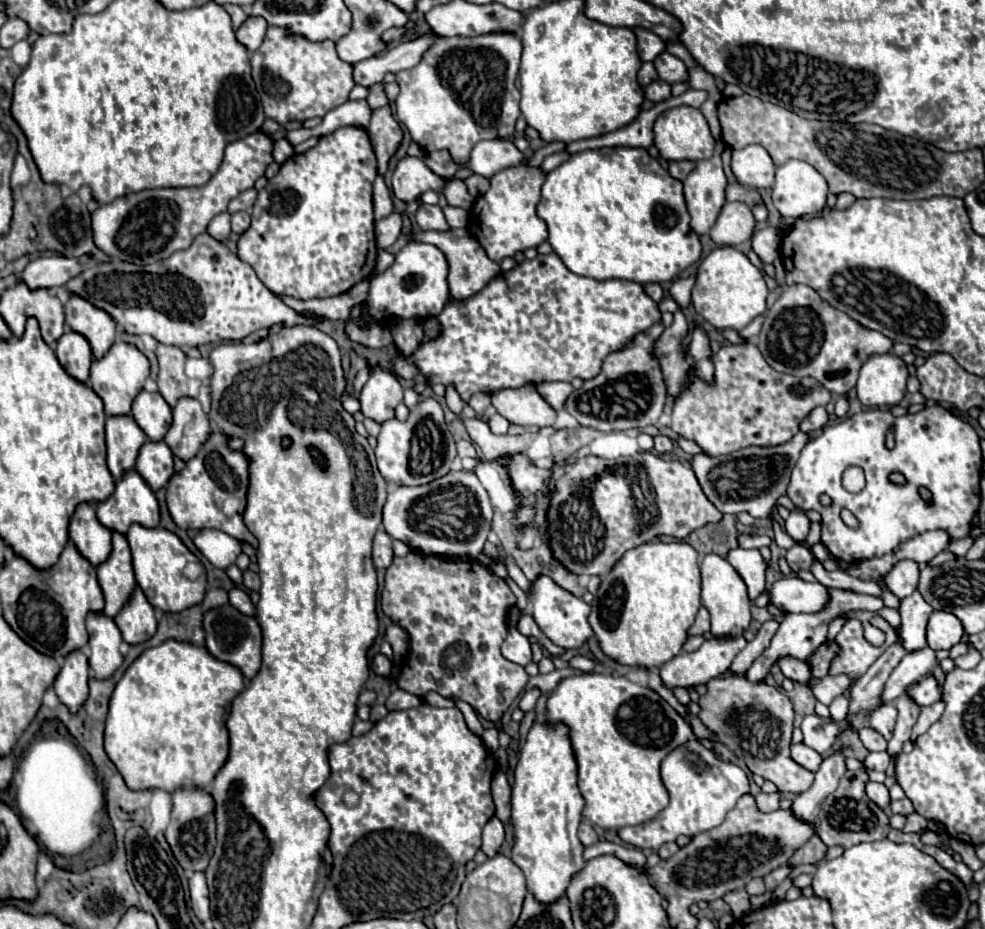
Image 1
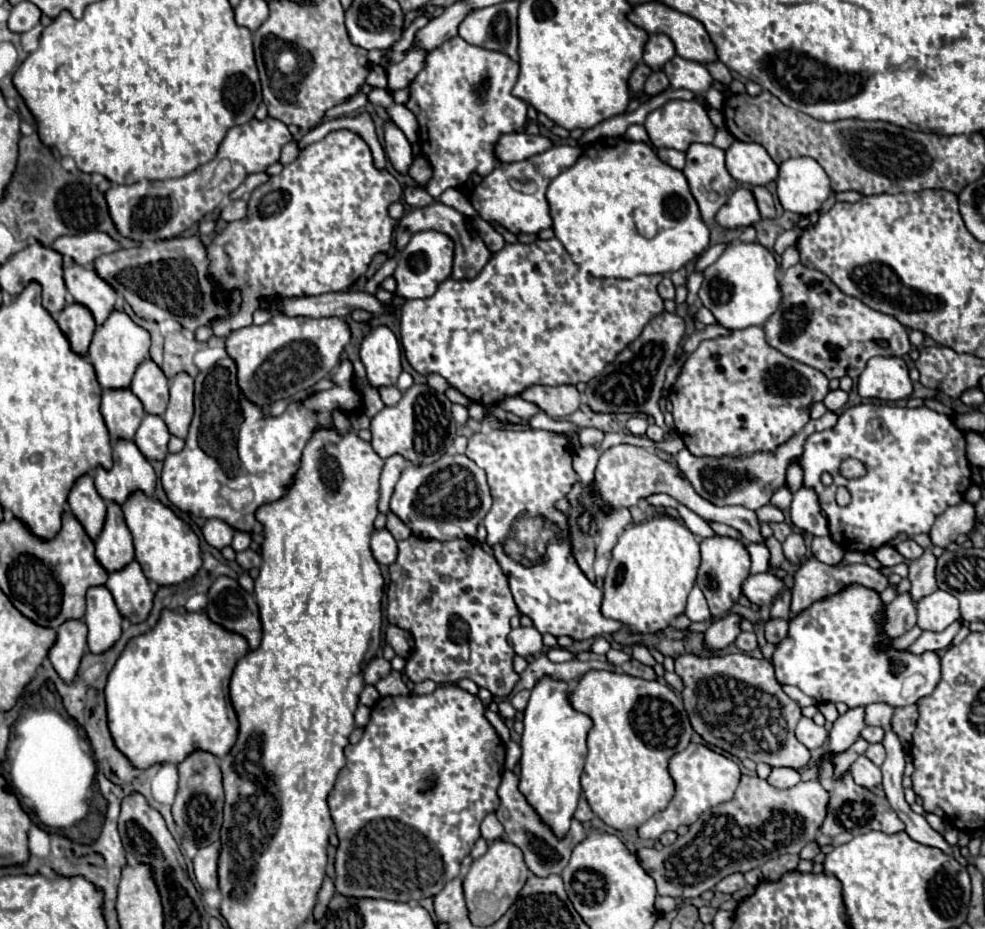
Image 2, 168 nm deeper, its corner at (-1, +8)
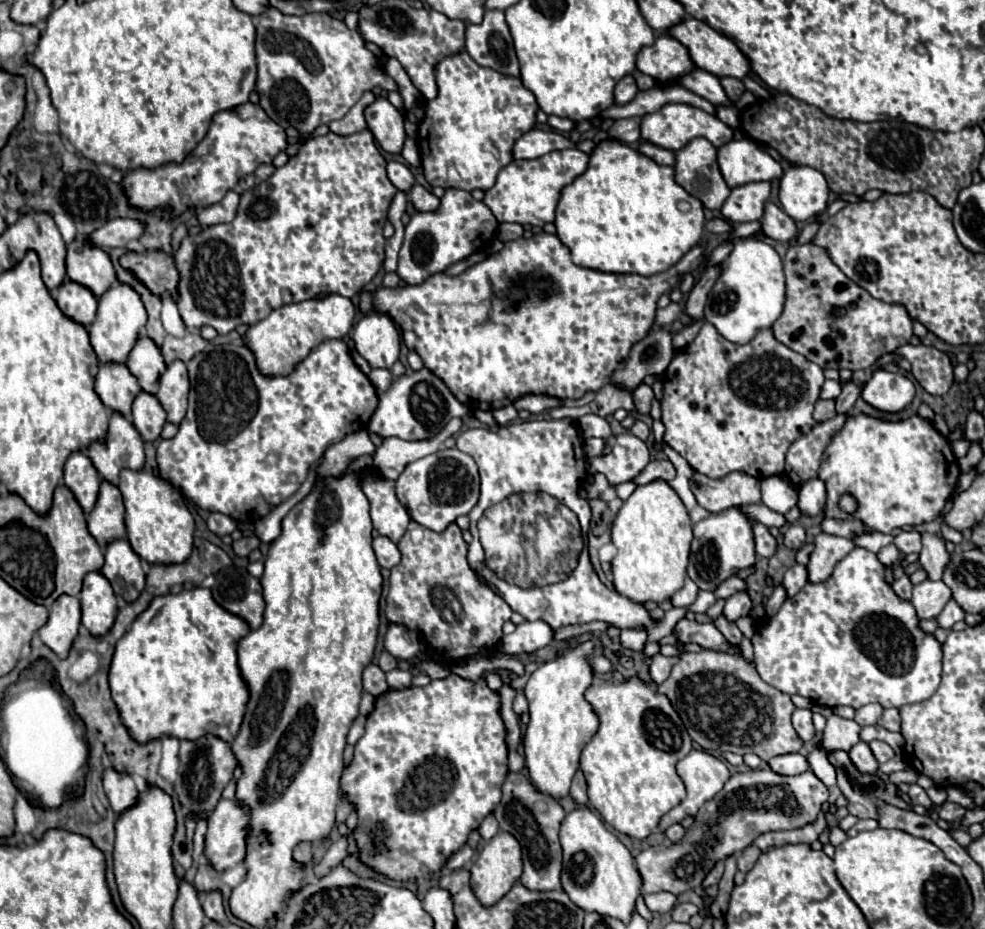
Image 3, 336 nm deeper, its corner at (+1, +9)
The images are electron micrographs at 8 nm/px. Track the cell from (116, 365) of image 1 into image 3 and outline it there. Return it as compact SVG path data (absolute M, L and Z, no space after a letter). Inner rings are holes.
M115 282L97 302L99 302L99 306L97 306L95 324L91 324L87 328L91 346L93 346L99 362L127 362L129 350L135 346L137 338L141 338L141 330L147 324L145 306L133 288L119 284L119 282Z

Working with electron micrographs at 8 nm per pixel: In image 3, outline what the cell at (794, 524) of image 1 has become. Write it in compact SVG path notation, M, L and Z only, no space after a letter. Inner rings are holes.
M817 478L805 482L799 488L797 506L805 516L817 516L825 508L825 484Z

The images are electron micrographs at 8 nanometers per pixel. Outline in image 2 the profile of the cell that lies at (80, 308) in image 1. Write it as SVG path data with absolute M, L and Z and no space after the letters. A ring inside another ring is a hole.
M69 261L65 265L65 283L71 297L93 313L97 325L103 323L103 319L107 319L107 315L115 309L117 291L97 275L93 265L83 267Z

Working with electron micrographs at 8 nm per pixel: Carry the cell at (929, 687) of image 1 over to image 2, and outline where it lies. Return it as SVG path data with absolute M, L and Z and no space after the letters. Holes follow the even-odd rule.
M855 583L789 619L787 637L775 645L771 663L779 685L795 685L817 703L843 701L853 709L883 701L903 707L927 697L941 679L939 655L935 651L913 655L907 649L881 651L885 643L891 643L885 633L885 603L875 589Z

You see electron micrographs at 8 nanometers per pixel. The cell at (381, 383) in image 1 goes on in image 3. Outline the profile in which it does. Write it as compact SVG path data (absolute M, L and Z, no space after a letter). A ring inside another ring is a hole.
M369 312L353 328L357 352L371 368L391 368L399 360L399 332L385 314Z

